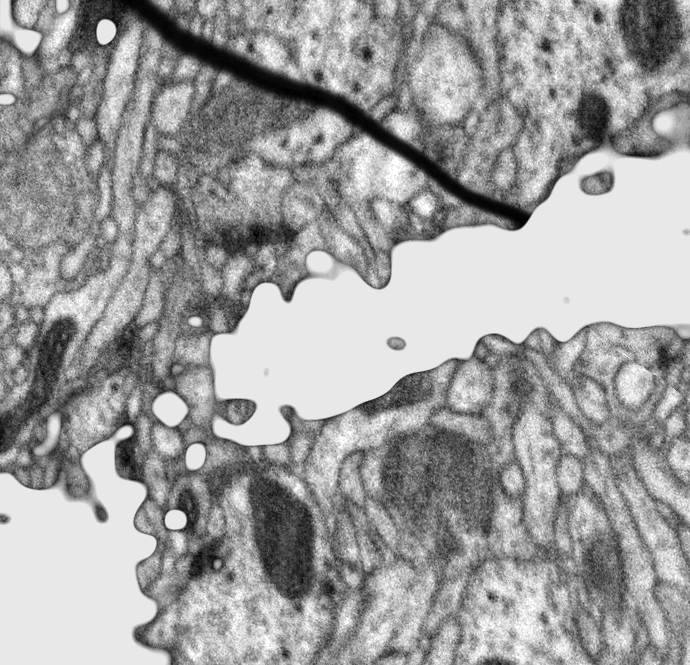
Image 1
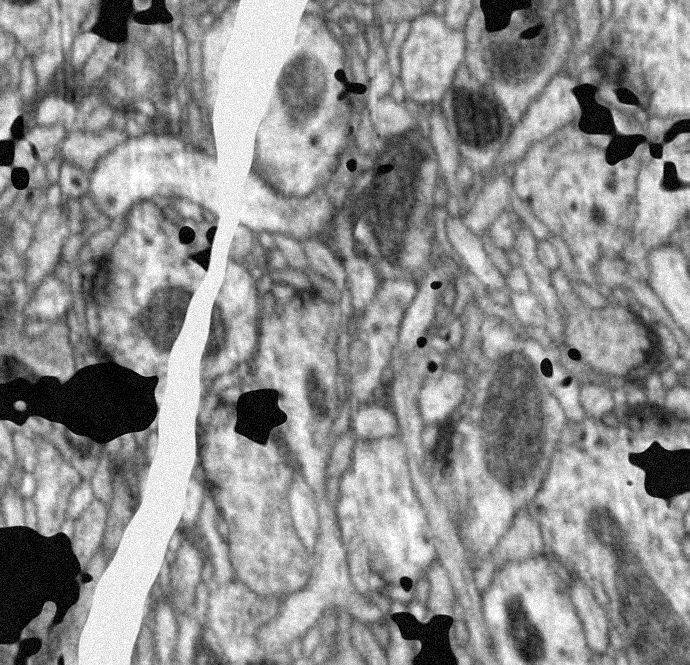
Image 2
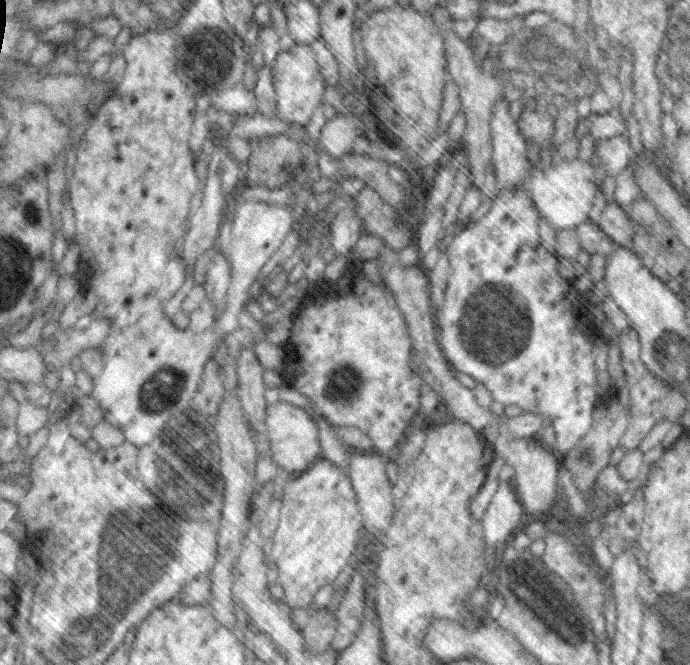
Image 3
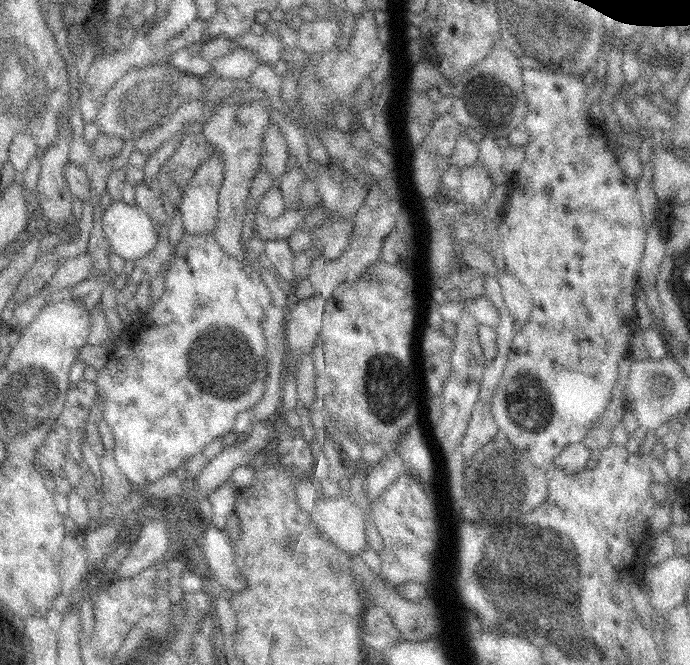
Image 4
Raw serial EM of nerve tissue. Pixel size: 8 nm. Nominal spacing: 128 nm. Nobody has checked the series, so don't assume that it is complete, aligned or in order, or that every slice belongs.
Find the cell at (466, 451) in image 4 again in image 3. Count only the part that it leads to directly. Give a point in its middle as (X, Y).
(208, 400)

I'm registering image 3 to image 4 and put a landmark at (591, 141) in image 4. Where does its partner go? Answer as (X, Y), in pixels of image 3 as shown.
(119, 103)

